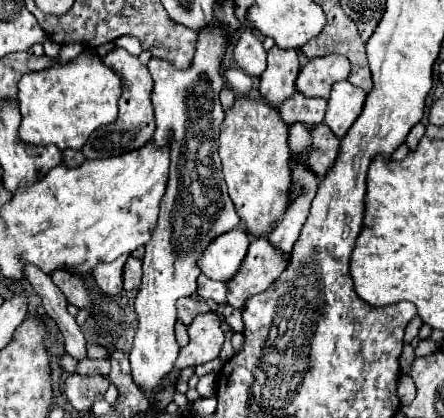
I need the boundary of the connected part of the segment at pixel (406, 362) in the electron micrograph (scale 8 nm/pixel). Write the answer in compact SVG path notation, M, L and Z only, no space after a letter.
M405 343L400 358L400 368L402 373L407 373L409 371L411 363L414 359L414 348L410 344Z

